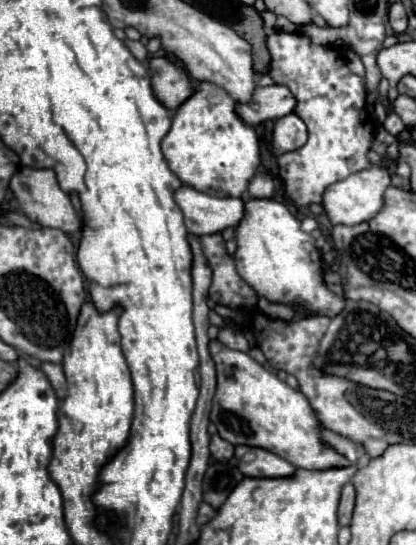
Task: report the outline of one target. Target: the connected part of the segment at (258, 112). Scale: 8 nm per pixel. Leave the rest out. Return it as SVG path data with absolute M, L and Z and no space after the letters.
M270 85L270 87L256 87L256 97L252 97L252 105L236 103L238 117L246 123L256 127L268 119L280 119L292 113L296 99L284 85Z

